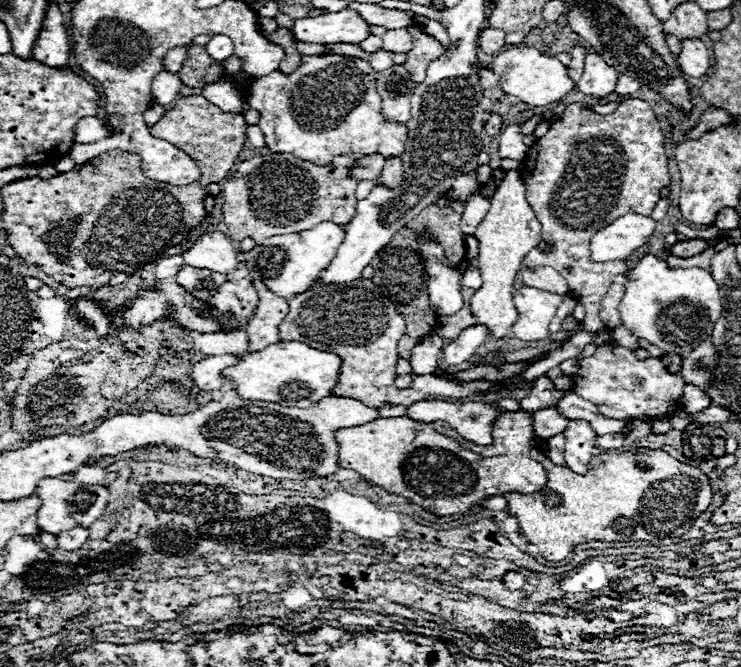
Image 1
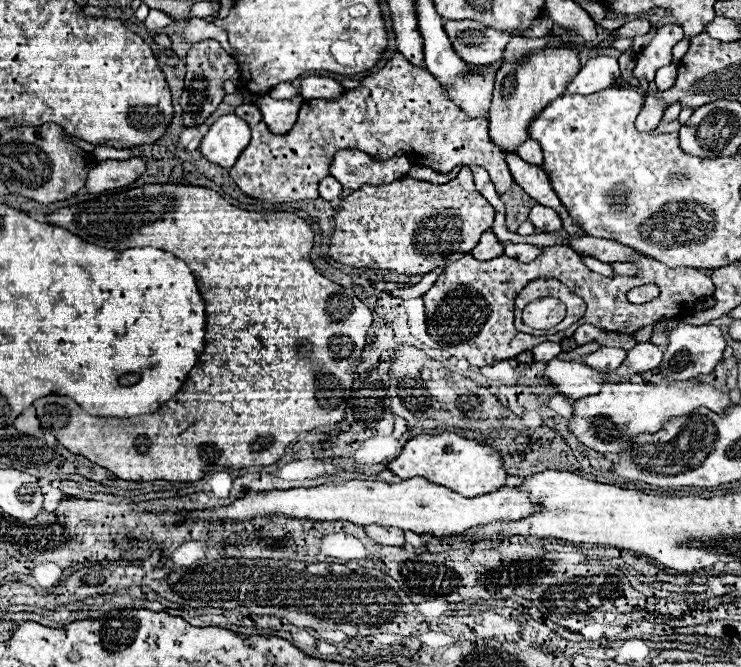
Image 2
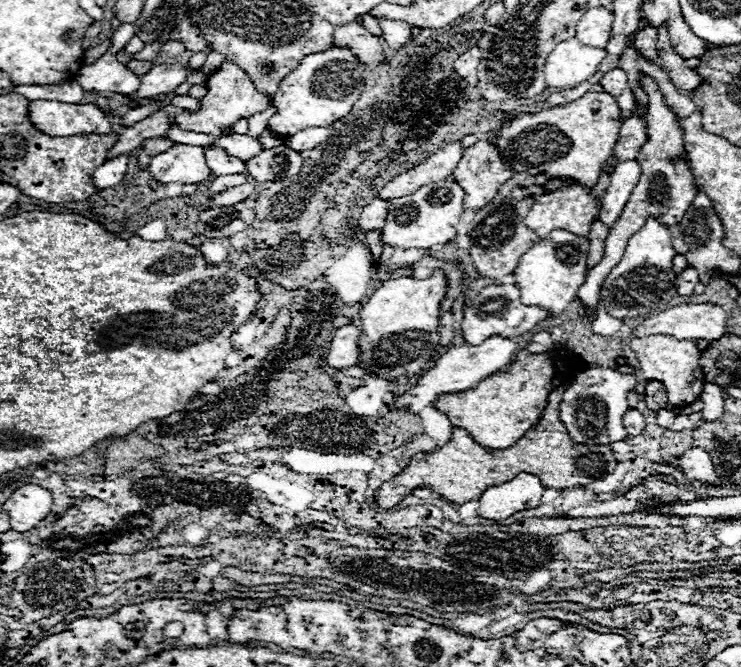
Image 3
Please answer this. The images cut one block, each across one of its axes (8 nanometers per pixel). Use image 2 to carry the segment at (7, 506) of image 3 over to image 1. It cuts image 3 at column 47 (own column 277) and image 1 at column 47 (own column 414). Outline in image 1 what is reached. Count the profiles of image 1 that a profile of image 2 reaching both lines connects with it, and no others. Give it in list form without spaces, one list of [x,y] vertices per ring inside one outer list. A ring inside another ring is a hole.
[[[42,478],[34,494],[42,500],[42,508],[38,510],[38,526],[42,532],[48,532],[54,536],[60,532],[72,530],[76,526],[88,528],[92,522],[96,522],[104,514],[104,508],[108,504],[106,486],[78,484],[78,482],[60,480],[60,478]]]

